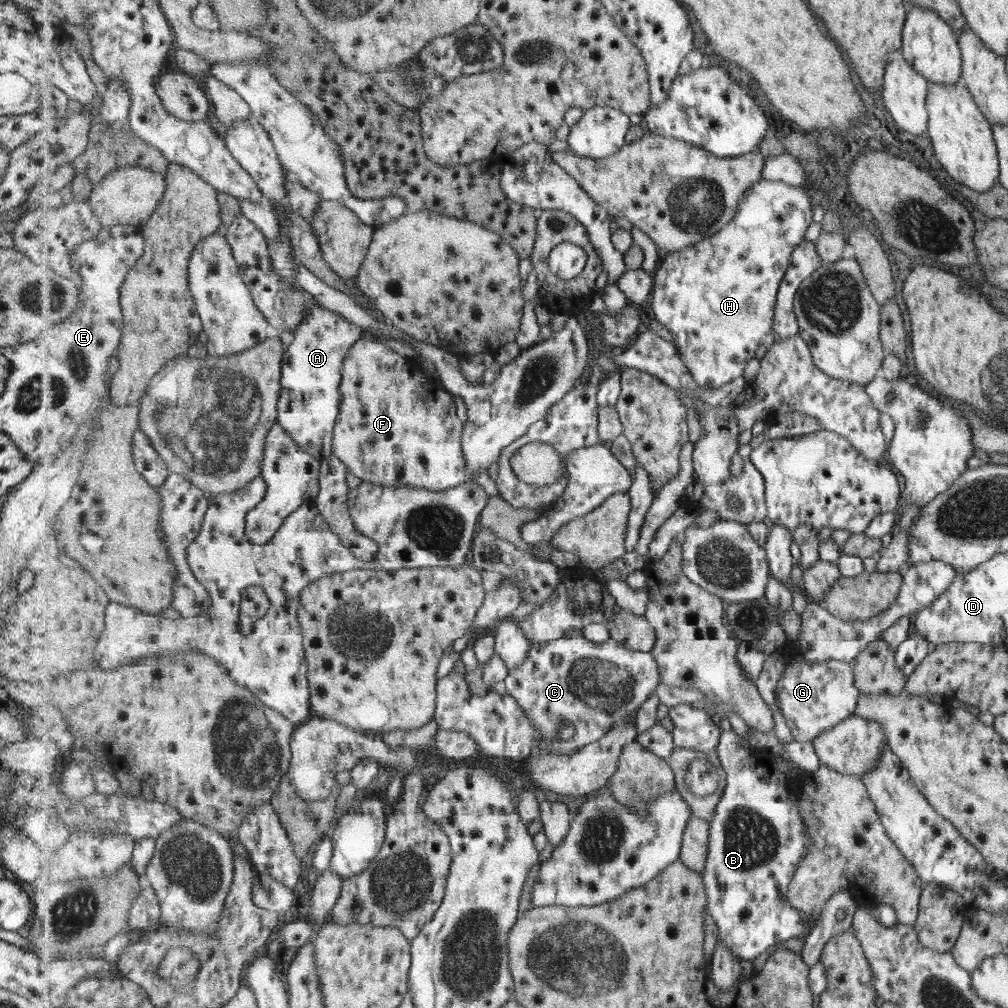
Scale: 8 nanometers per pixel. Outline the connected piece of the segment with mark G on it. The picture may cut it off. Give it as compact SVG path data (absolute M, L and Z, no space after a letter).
M832 660L817 663L793 661L785 664L785 673L777 685L777 704L798 742L811 742L829 728L856 714L861 698L850 663Z

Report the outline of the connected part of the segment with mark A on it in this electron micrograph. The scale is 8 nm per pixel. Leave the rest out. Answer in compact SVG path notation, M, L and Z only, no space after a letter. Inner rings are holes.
M317 304L305 316L308 318L301 321L292 343L284 352L278 422L289 431L303 451L323 459L333 452L334 428L343 402L340 388L344 379L345 358L364 330L345 320L341 314Z

